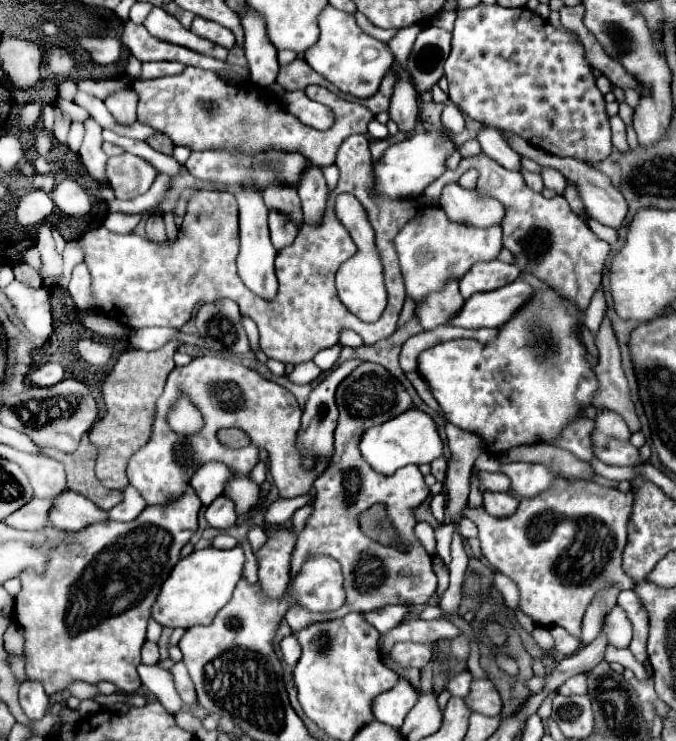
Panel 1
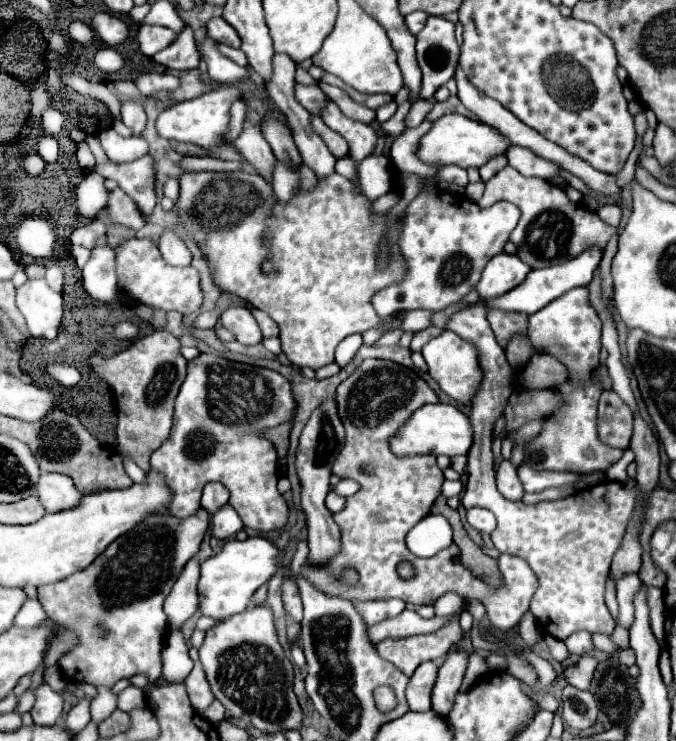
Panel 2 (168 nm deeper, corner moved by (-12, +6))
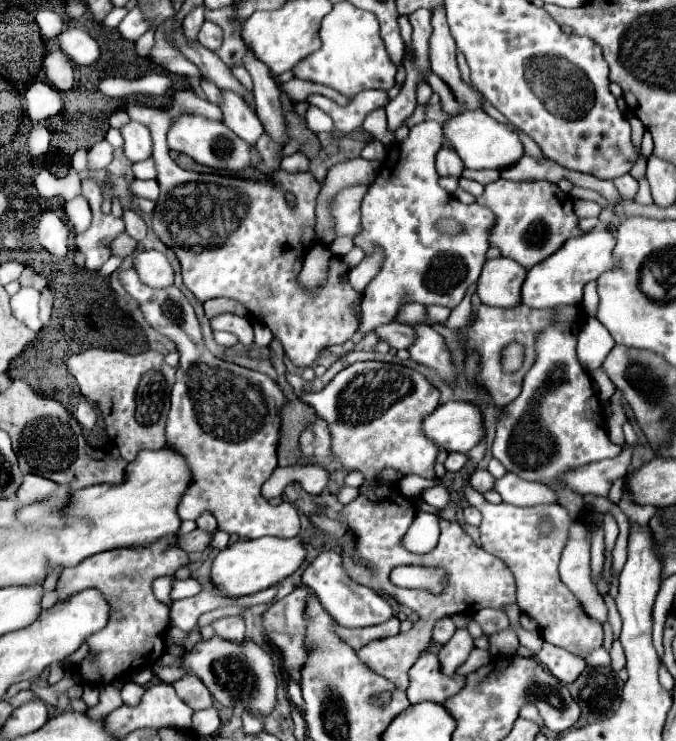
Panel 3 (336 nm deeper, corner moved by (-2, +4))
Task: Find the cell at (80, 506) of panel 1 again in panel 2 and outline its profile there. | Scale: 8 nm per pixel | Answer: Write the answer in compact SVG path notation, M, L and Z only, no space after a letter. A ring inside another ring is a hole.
M42 474L38 482L38 498L48 512L62 512L76 506L80 492L74 486L74 480L64 474Z

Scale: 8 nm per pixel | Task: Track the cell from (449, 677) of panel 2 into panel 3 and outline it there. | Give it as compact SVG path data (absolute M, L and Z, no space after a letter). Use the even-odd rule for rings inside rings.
M458 628L454 632L454 636L438 652L440 662L442 662L442 672L452 676L456 672L456 668L468 658L472 648L474 648L474 642L472 642L470 632L466 628Z

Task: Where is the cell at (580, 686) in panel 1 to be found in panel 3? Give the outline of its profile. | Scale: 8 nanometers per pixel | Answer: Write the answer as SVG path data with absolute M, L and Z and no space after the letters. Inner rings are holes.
M544 642L542 650L536 654L536 658L564 684L574 682L586 668L584 660L580 660L574 654L562 650L554 644L548 644L548 642Z

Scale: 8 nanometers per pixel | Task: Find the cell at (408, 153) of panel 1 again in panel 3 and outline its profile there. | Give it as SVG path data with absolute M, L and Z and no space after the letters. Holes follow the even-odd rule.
M464 110L462 114L450 118L444 124L444 140L454 146L466 168L480 170L480 168L494 168L504 170L506 166L512 166L522 158L524 144L520 142L518 130L496 122L492 116L488 116L484 110Z

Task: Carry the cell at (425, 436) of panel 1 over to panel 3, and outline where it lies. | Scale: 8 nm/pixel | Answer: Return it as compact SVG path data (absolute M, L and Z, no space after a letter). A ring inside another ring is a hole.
M446 402L424 420L424 432L448 452L470 452L484 436L484 414L474 402Z

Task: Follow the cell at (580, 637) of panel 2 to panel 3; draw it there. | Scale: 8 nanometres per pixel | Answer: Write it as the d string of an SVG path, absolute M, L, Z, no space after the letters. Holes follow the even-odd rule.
M598 648L588 656L588 664L590 666L610 666L610 654L604 648Z

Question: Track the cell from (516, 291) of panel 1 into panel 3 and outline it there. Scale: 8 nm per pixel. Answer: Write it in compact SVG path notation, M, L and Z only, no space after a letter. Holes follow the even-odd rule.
M598 226L578 238L566 240L560 250L528 270L522 286L522 304L530 308L556 308L556 306L576 306L582 302L582 290L588 282L600 278L606 270L614 270L618 260L614 258L616 232L606 226Z

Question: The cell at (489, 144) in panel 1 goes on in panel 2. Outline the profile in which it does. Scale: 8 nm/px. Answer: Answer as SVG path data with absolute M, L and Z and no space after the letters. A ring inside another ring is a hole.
M510 146L506 152L508 164L512 168L516 168L520 174L524 176L538 176L538 178L548 178L548 176L556 176L560 172L560 166L544 160L540 156L536 156L532 150L522 148L522 146Z

